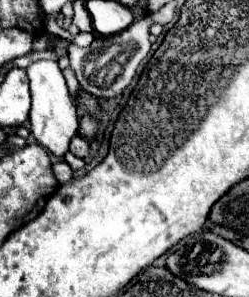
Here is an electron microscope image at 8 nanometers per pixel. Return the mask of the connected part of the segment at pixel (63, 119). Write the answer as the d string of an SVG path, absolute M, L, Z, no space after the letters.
M35 61L27 67L27 75L31 81L31 133L37 139L37 143L53 153L55 157L65 157L69 151L71 139L77 135L77 107L73 105L73 99L67 91L65 77L57 65L57 61Z

